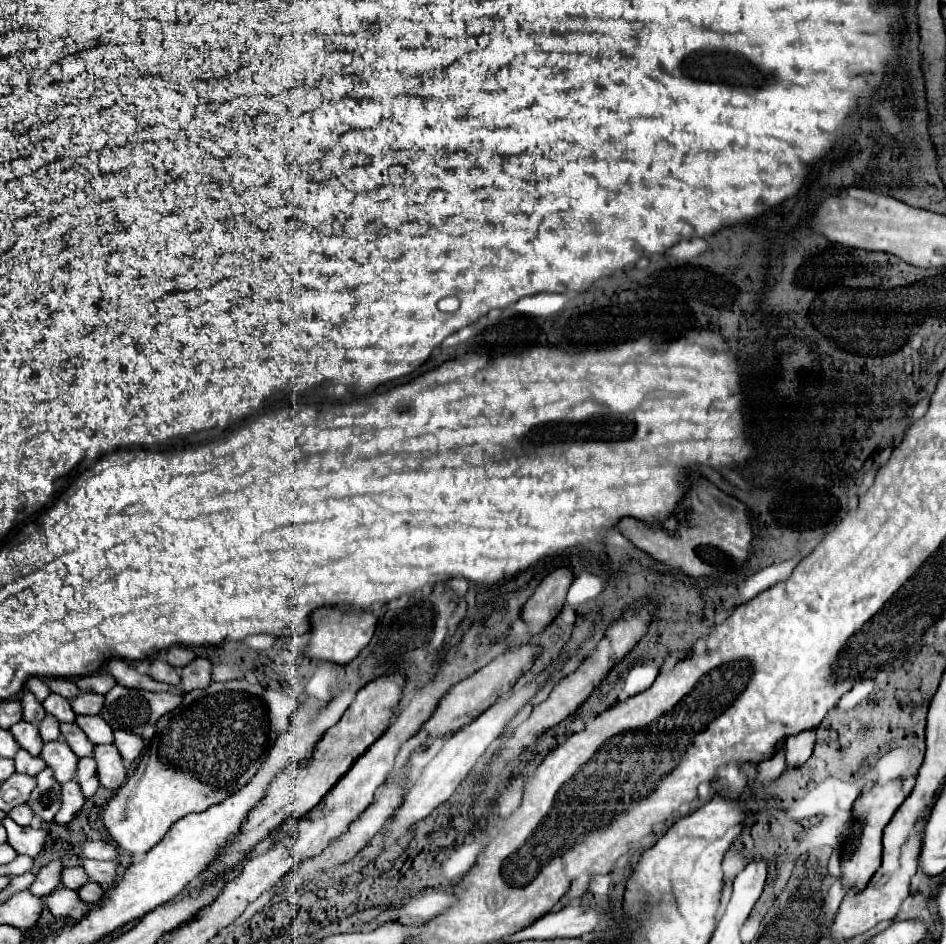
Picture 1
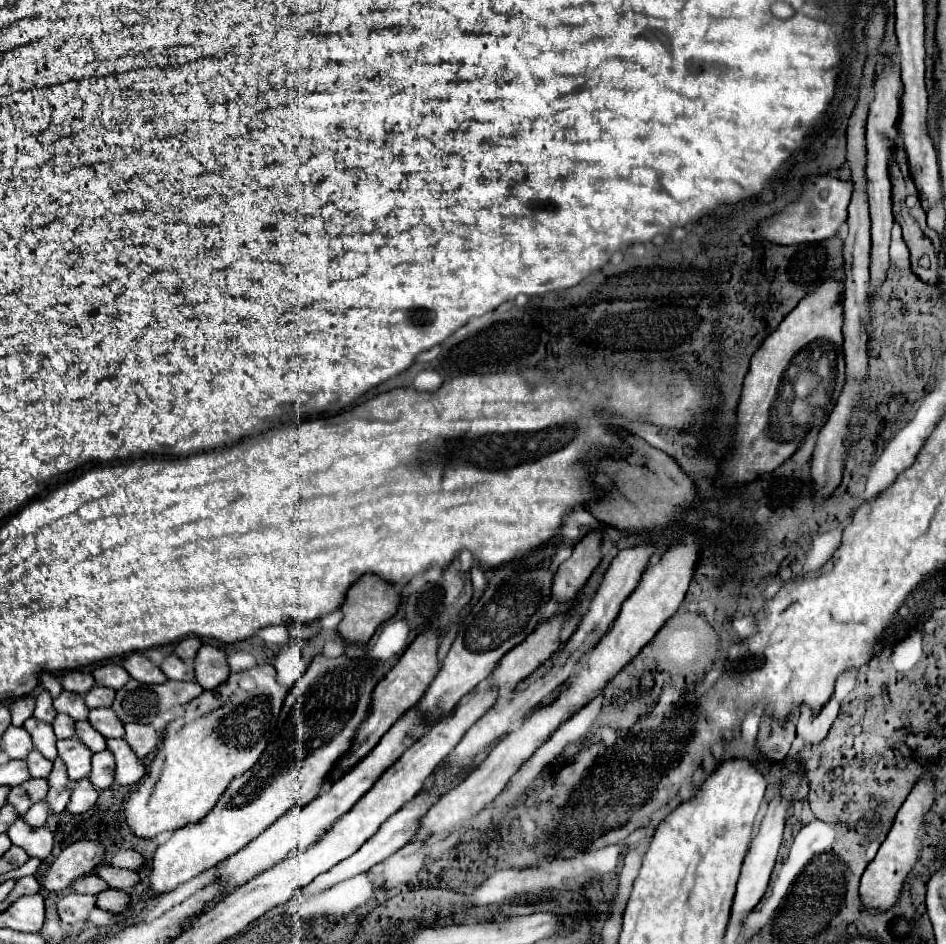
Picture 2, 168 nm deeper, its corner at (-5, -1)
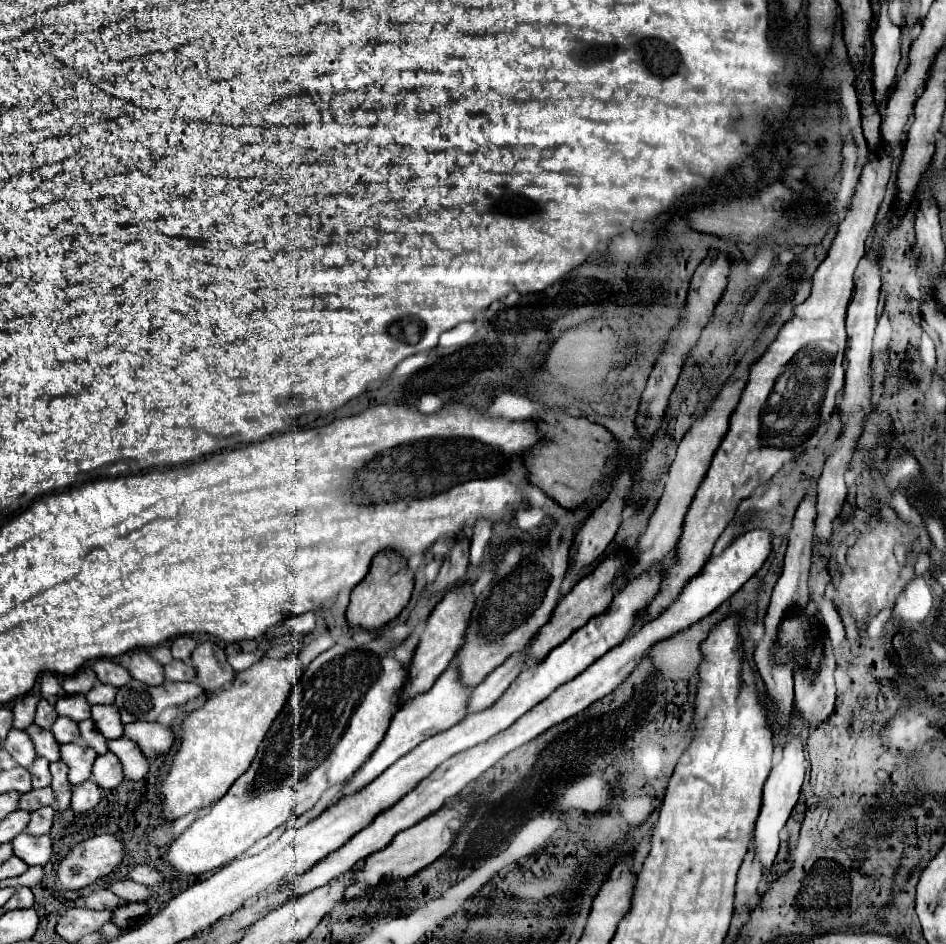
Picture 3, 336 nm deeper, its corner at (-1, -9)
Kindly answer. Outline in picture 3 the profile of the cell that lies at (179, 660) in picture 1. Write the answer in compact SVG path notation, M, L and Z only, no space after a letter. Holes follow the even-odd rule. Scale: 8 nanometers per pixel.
M181 635L181 637L177 637L177 639L173 641L173 645L171 645L171 653L173 653L175 659L187 661L187 659L191 657L195 645L197 645L195 639L191 639L189 635Z

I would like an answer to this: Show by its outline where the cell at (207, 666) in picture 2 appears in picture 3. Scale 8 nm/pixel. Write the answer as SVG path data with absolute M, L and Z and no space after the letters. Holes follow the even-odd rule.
M203 641L195 647L191 655L191 665L195 667L205 691L217 693L235 677L233 667L227 663L225 651L211 641Z

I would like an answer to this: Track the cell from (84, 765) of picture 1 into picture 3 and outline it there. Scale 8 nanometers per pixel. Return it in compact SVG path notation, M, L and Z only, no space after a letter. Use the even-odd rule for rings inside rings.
M111 751L99 755L93 763L93 775L91 779L105 791L115 789L123 781L123 767L119 763L119 757Z

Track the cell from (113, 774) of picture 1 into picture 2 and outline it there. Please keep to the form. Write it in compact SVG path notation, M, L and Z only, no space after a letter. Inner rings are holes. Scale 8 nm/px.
M107 739L107 749L115 757L115 783L135 785L145 773L141 759L135 757L135 753L129 749L125 739Z

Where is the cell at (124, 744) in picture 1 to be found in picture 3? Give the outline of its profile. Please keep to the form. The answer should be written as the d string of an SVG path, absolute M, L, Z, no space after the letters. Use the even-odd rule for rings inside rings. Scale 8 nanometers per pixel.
M139 721L139 723L127 723L125 725L125 737L133 739L143 755L147 759L155 759L157 755L163 755L171 749L173 745L173 731L161 723L147 723L147 721Z

